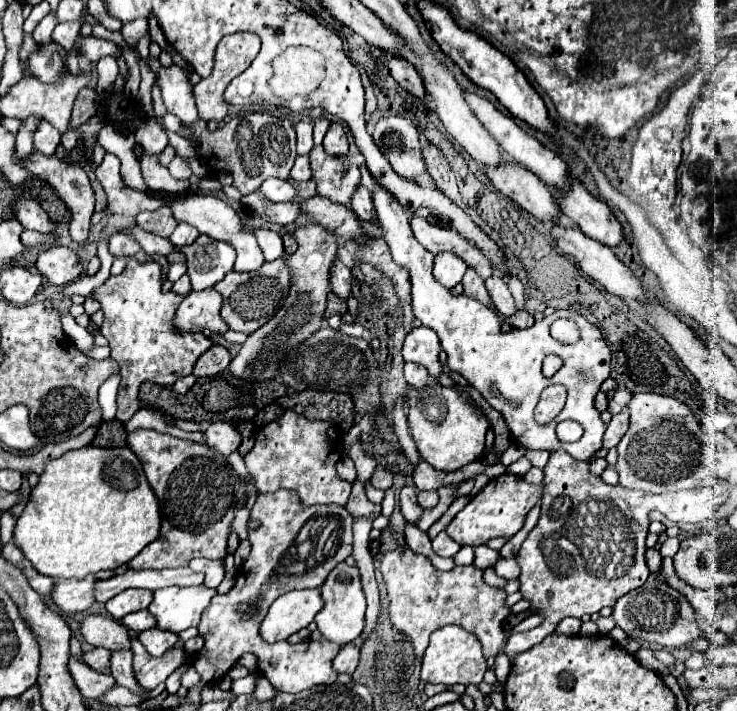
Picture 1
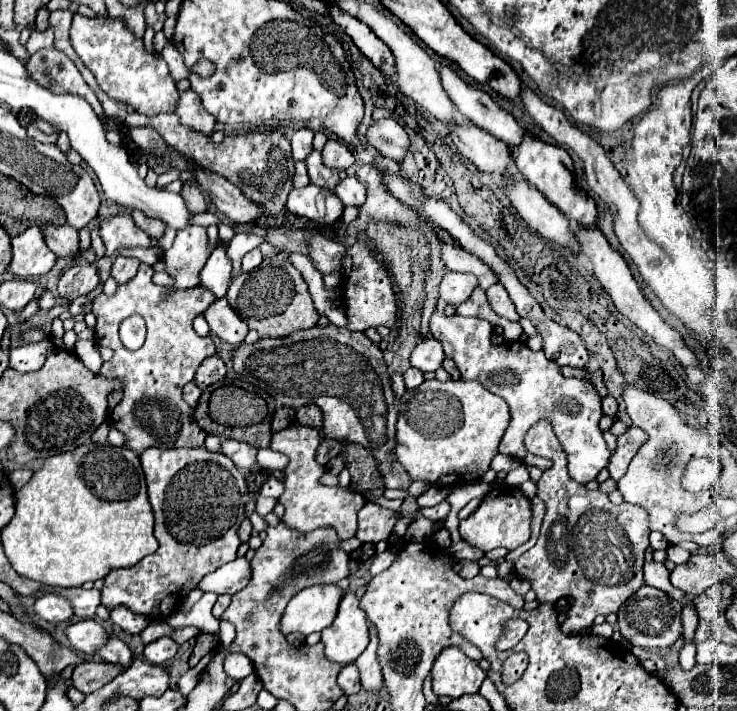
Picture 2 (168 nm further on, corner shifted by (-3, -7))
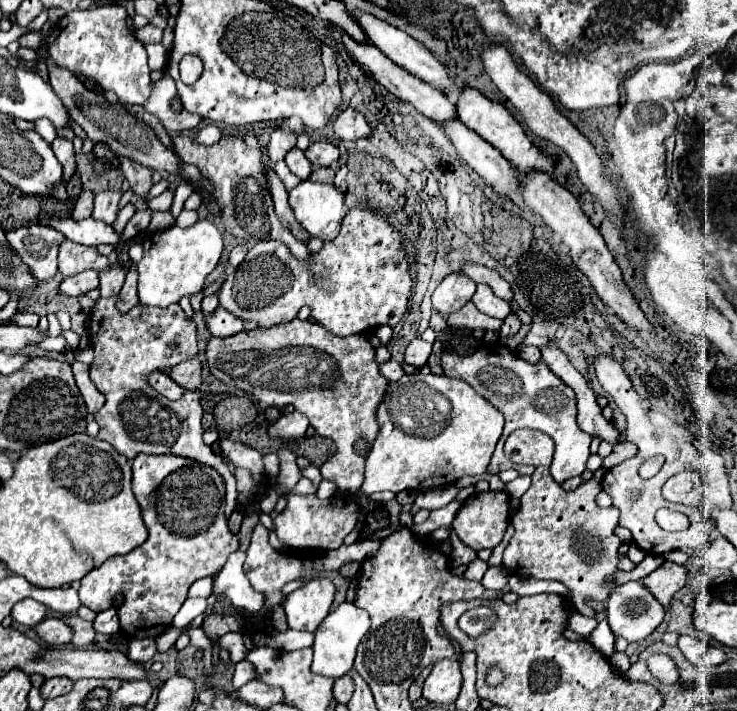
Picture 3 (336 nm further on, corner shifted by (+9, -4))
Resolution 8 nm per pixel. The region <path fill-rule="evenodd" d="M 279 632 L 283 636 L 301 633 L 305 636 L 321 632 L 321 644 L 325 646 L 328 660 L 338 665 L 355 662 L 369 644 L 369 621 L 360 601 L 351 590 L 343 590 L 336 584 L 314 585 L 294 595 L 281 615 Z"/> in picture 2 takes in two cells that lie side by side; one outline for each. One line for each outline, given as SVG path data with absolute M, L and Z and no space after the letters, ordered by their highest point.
M336 584L314 585L300 590L285 606L279 623L279 632L286 637L293 633L308 636L313 632L323 631L332 624L340 605L341 595L344 595L344 590Z
M347 589L332 624L321 631L328 660L338 665L355 662L369 644L369 621L355 592Z

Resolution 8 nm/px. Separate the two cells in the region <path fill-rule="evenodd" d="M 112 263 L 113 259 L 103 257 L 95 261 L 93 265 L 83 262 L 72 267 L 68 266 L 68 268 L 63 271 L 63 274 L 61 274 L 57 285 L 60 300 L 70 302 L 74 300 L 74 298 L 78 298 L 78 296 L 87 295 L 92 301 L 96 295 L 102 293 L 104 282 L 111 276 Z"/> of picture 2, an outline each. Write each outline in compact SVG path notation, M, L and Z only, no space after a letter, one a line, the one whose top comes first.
M106 257L100 258L99 260L95 261L95 269L98 271L99 275L99 284L96 286L96 289L94 291L91 291L87 294L89 299L92 301L93 298L96 297L96 295L99 295L102 293L102 287L104 286L104 282L106 282L107 278L111 276L111 266L113 263L113 259L109 259Z
M90 263L76 264L63 271L58 281L57 292L62 301L70 302L78 296L87 295L96 289L99 275L95 265Z

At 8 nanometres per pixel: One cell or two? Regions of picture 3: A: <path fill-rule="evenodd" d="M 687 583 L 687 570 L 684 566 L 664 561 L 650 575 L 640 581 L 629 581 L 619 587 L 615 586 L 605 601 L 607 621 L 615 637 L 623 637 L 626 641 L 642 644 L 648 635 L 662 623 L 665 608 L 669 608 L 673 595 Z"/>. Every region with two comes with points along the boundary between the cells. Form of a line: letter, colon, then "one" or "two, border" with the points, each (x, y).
A: two, border (641, 580), (643, 586), (664, 608)

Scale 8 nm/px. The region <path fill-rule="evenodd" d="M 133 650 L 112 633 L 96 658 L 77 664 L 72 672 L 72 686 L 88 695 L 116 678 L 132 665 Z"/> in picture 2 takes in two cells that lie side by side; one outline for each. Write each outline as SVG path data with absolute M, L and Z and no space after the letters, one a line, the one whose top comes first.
M112 633L111 638L108 639L107 645L104 645L103 649L98 652L96 658L112 663L113 665L118 665L120 669L125 671L132 665L132 651L133 650L131 650L125 642Z
M90 658L77 664L72 672L72 686L84 695L88 695L122 673L120 666L113 665L99 658Z

